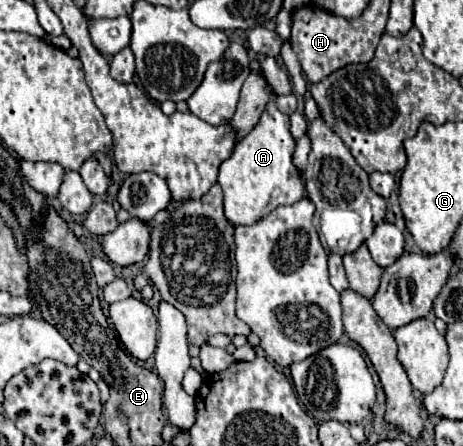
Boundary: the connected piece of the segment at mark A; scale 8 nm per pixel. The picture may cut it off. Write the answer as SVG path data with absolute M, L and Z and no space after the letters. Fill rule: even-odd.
M270 101L258 125L236 143L234 153L220 165L216 183L222 187L224 215L232 225L252 225L276 207L296 203L304 197L304 183L292 165L296 141L292 139L288 125L288 117Z

